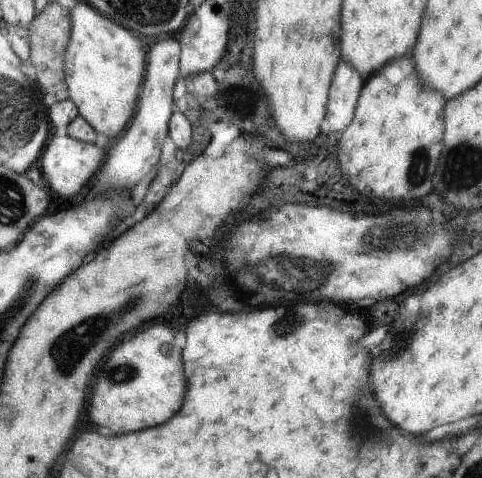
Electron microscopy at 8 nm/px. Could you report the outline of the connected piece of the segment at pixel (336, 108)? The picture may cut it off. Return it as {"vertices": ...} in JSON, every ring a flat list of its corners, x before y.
{"vertices":[[339,62,327,104,326,122,330,132,344,131,354,121,364,84,363,76,350,63]]}

